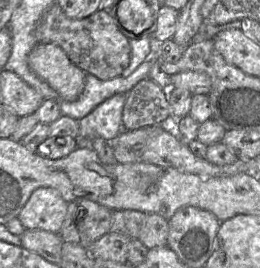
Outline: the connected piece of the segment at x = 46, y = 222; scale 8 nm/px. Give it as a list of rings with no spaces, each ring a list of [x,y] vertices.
[[[40,187],[33,191],[17,219],[25,229],[40,229],[60,234],[68,202],[54,189]]]

